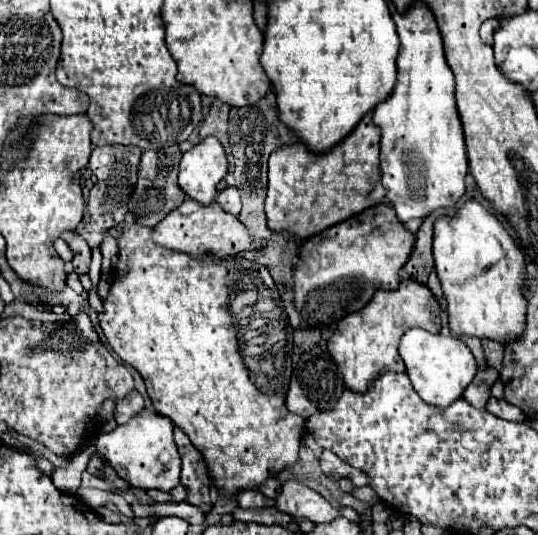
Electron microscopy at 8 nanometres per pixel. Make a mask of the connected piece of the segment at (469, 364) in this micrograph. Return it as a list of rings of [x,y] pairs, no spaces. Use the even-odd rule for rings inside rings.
[[[408,329],[402,339],[398,353],[406,363],[406,373],[416,393],[430,405],[448,407],[454,399],[462,397],[464,389],[476,375],[476,359],[466,343],[450,333],[430,333],[426,329]]]

